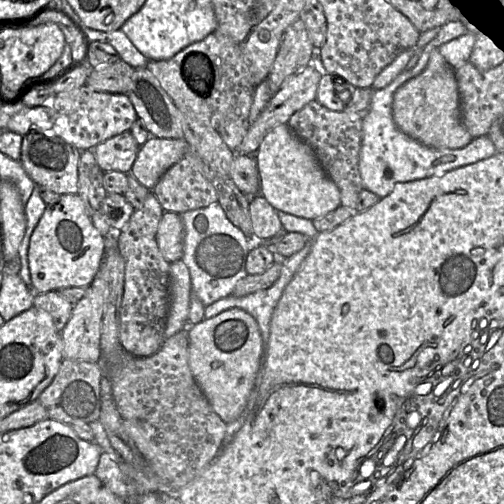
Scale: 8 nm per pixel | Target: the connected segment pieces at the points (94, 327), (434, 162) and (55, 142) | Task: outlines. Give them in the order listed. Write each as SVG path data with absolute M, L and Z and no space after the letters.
M94 277L84 297L74 304L72 315L61 332L63 358L98 363L101 358L102 318L105 311L105 282Z
M415 66L411 70L401 72L386 87L374 90L370 111L362 119L360 175L363 187L380 199L389 195L399 183L441 176L453 169L487 159L497 152L487 135L473 138L470 143L459 149L436 149L410 138L396 126L392 114L394 93L411 78L414 68Z
M52 131L30 132L22 138L18 161L36 187L45 187L58 195L77 194L80 152Z

